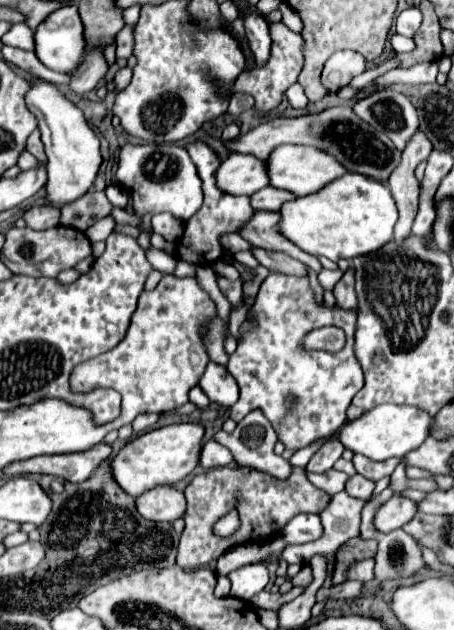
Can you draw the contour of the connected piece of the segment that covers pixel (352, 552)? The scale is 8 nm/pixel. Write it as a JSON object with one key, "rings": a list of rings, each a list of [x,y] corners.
{"rings":[[[352,538],[346,544],[342,544],[336,550],[336,562],[334,562],[334,572],[332,572],[332,584],[342,584],[344,582],[344,572],[350,564],[364,560],[364,558],[372,558],[376,554],[376,542],[374,540],[362,540]]]}

